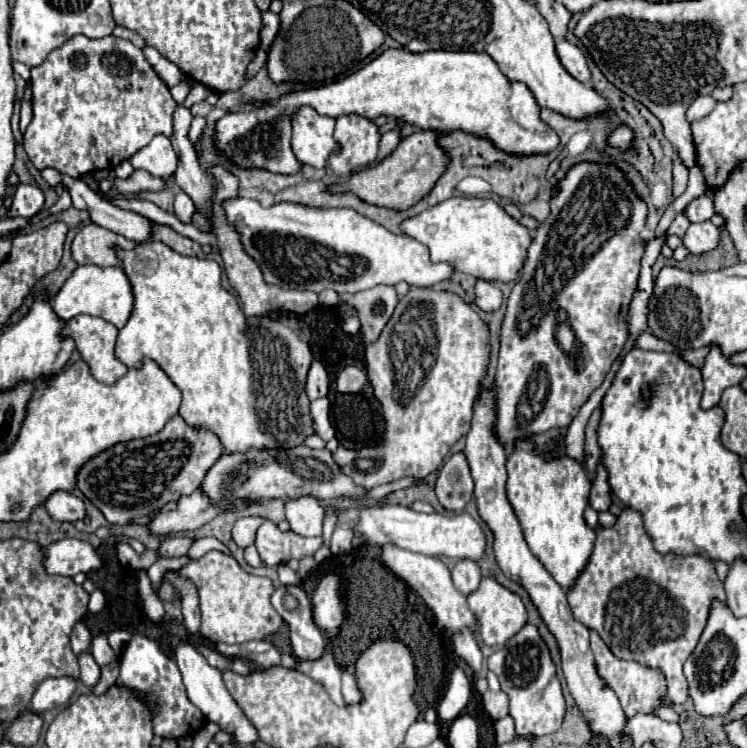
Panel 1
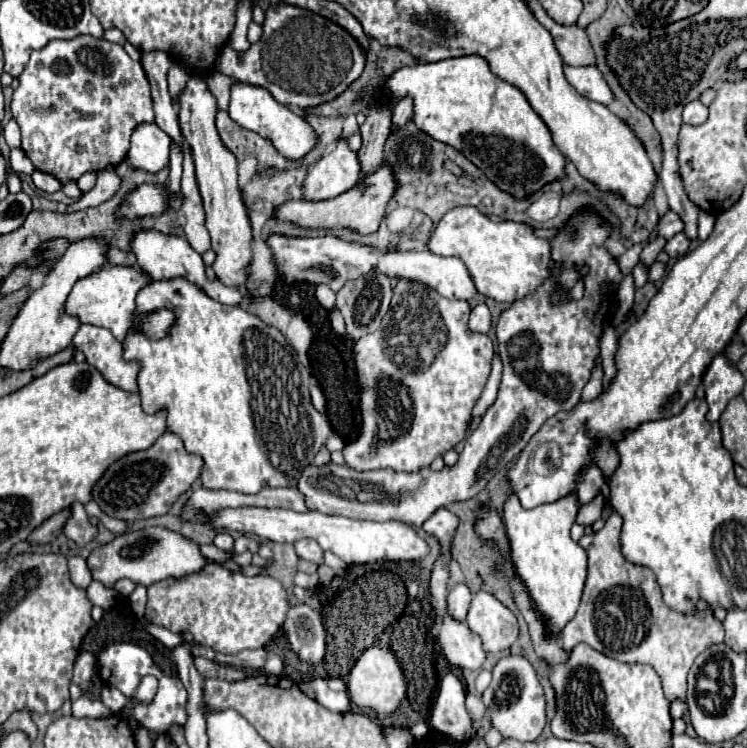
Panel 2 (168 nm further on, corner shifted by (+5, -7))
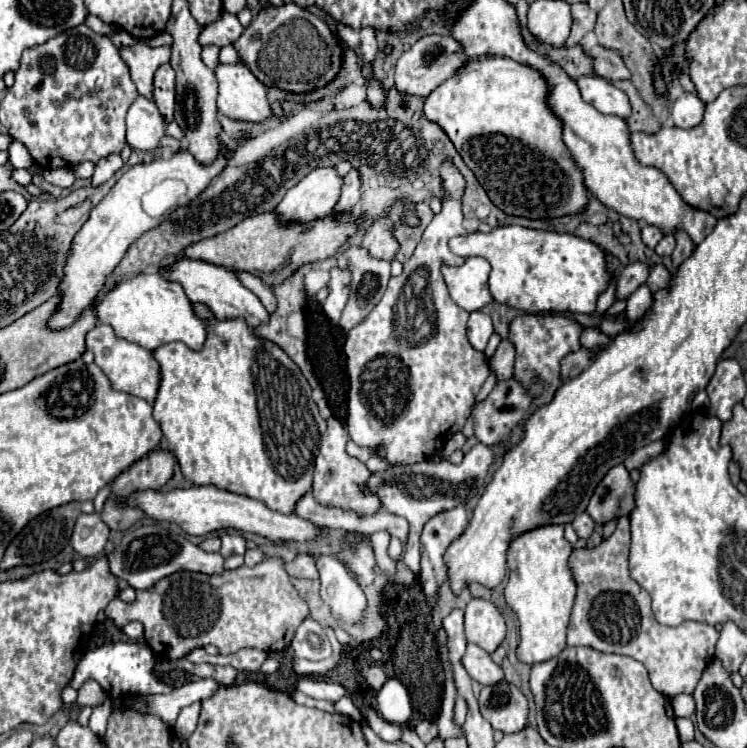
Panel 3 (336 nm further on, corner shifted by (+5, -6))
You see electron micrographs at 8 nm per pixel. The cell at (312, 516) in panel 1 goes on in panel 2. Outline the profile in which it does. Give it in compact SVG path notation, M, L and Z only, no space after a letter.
M303 539L303 541L297 541L295 543L295 551L301 559L305 561L311 561L315 565L321 565L323 563L323 549L313 541L313 539Z

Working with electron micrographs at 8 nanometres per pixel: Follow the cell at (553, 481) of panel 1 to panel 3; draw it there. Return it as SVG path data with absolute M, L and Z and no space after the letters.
M559 524L537 526L533 530L515 534L509 542L509 580L505 586L505 600L521 624L517 656L525 664L543 662L565 648L567 626L577 594L577 582L569 568L571 550L573 546L563 538L563 526Z

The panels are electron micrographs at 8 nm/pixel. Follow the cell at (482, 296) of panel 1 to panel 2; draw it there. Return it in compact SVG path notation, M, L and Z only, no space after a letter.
M477 305L469 317L469 329L475 333L487 333L491 327L491 313L487 305Z

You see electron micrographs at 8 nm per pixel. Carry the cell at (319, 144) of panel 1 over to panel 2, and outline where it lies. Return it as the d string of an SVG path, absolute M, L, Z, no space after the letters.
M233 83L231 85L231 99L229 99L229 117L241 125L243 129L255 131L261 137L273 141L277 151L287 159L301 159L305 157L317 143L311 125L297 113L293 113L287 105L281 105L273 99L273 95L265 87L249 85L249 83Z

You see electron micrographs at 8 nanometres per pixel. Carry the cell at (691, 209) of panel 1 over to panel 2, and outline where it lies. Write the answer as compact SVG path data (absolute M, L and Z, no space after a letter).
M667 211L663 217L659 217L659 221L657 221L657 235L665 237L665 239L671 239L679 231L683 231L683 221L679 219L679 215L675 215L673 211Z

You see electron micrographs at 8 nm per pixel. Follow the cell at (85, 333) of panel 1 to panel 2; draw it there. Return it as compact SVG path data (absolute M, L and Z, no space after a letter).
M81 325L73 337L73 345L85 353L87 363L97 367L111 385L123 391L139 393L135 383L139 363L123 359L123 343L119 343L111 331L95 325Z

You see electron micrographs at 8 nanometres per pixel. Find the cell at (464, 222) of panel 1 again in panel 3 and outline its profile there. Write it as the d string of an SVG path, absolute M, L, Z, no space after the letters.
M497 226L491 232L469 232L449 240L449 248L463 256L481 256L491 264L491 296L521 312L593 314L599 294L609 286L603 250L579 236L523 226Z

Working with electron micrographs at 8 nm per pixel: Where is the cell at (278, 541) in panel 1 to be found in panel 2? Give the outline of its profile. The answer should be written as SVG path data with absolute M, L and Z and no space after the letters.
M241 535L235 539L233 543L233 553L243 553L243 551L251 551L251 553L257 553L257 547L259 543L247 535Z

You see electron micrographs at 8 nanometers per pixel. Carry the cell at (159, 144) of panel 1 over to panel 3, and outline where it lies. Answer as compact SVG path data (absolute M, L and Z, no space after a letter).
M139 96L127 112L127 144L133 150L155 150L163 136L183 138L177 122L167 122L153 102Z

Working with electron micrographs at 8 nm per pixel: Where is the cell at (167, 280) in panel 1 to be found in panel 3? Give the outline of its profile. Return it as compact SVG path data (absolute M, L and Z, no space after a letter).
M201 302L193 304L193 312L207 324L207 340L199 352L183 342L171 342L153 350L161 374L153 418L161 424L167 446L191 484L217 486L219 490L261 500L271 510L291 514L295 502L311 490L313 464L321 436L327 430L311 398L311 386L299 366L275 342L259 338L243 318L219 320Z

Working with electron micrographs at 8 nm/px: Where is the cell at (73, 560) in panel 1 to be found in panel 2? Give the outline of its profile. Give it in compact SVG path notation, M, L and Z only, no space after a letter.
M145 527L139 531L127 531L123 535L117 535L111 543L97 547L87 559L87 567L91 569L93 579L105 583L107 587L113 587L115 581L123 577L131 579L137 585L149 587L151 583L167 577L191 575L195 571L201 571L205 565L207 559L201 555L195 541L165 527Z

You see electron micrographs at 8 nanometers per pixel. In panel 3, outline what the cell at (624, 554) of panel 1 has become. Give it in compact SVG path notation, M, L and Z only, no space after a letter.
M621 516L617 522L615 532L605 538L599 546L595 548L575 548L569 562L571 570L577 580L577 600L573 606L571 614L571 624L567 630L567 646L589 646L599 652L609 652L609 654L623 654L629 658L639 660L645 664L651 684L657 692L663 696L675 696L675 694L691 694L695 688L695 682L699 682L703 668L707 662L713 660L715 644L719 640L719 632L701 622L683 622L681 626L663 626L655 620L655 614L651 610L651 598L643 586L639 586L627 570L627 554L629 554L629 518Z

